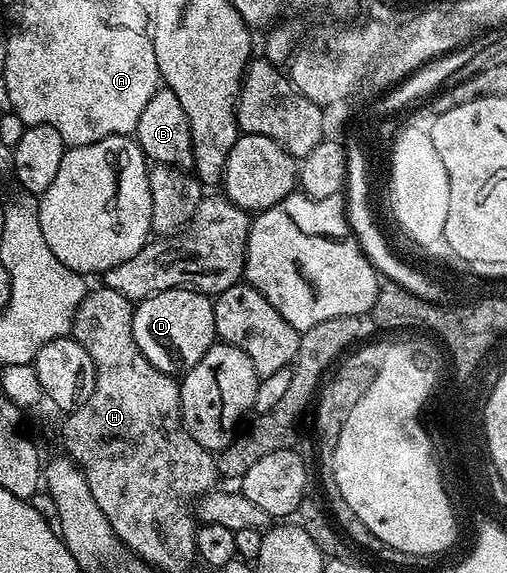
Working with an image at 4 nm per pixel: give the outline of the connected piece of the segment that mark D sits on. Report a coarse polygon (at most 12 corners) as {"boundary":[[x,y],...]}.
{"boundary":[[190,286],[135,304],[157,370],[188,372],[217,340],[212,297]]}

